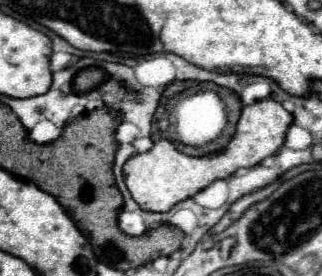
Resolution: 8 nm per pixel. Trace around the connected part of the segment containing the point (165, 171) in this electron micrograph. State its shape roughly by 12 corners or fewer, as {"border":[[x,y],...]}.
{"border":[[243,107],[219,153],[167,139],[131,157],[125,185],[143,211],[169,211],[217,179],[275,155],[293,115]]}

